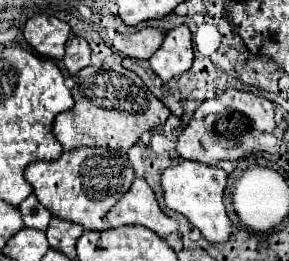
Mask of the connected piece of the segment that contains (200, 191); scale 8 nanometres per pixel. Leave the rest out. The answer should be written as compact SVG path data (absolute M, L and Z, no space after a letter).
M183 161L177 165L171 165L161 175L163 183L163 201L165 207L171 211L181 213L195 229L201 231L201 235L211 243L225 243L231 237L231 219L227 217L223 193L227 187L227 173L219 167L195 163L195 161Z

